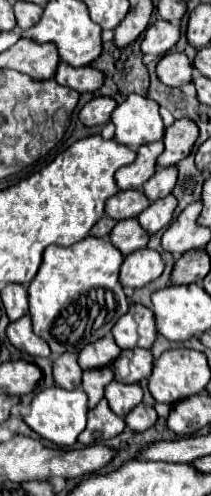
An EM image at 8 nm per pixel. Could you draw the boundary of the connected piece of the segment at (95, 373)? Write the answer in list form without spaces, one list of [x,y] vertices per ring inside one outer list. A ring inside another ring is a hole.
[[[100,367],[100,369],[90,369],[84,371],[82,377],[82,387],[88,395],[88,407],[94,409],[98,401],[104,397],[104,387],[114,381],[114,369],[112,367]]]

